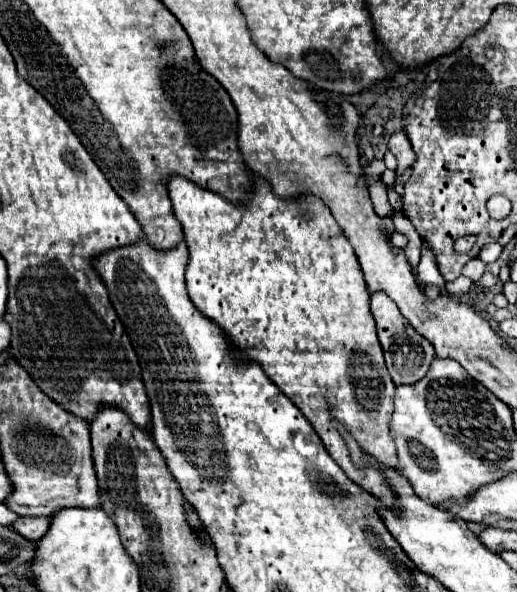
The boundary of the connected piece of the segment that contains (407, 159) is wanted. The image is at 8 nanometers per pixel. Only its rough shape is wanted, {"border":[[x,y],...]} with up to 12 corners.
{"border":[[404,132],[390,138],[388,150],[398,160],[396,172],[412,168],[416,156]]}

